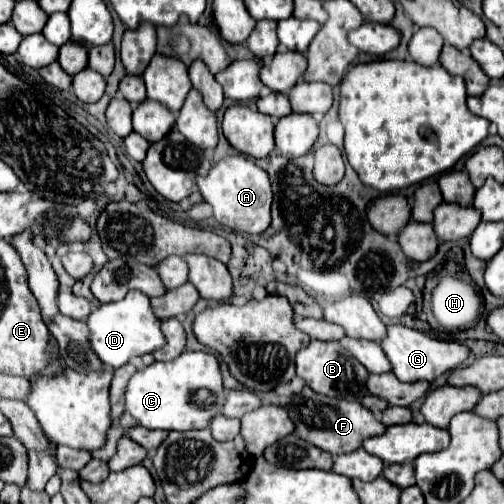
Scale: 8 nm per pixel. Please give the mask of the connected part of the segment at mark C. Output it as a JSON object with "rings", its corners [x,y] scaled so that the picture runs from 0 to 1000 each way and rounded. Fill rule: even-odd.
{"rings":[[[361,698],[349,714],[306,718],[274,734],[250,774],[250,813],[286,849],[385,853],[413,849],[417,833],[440,817],[448,798],[437,722],[417,698]],[[417,774],[417,778],[393,778]]]}

